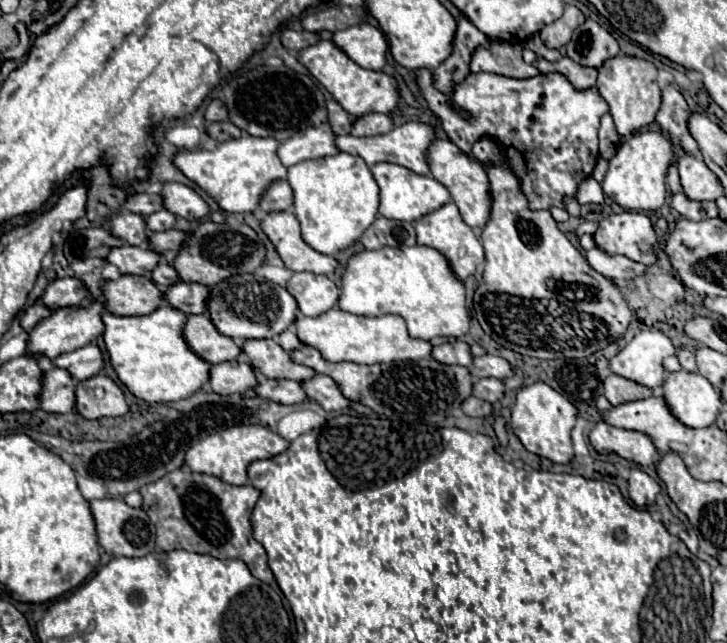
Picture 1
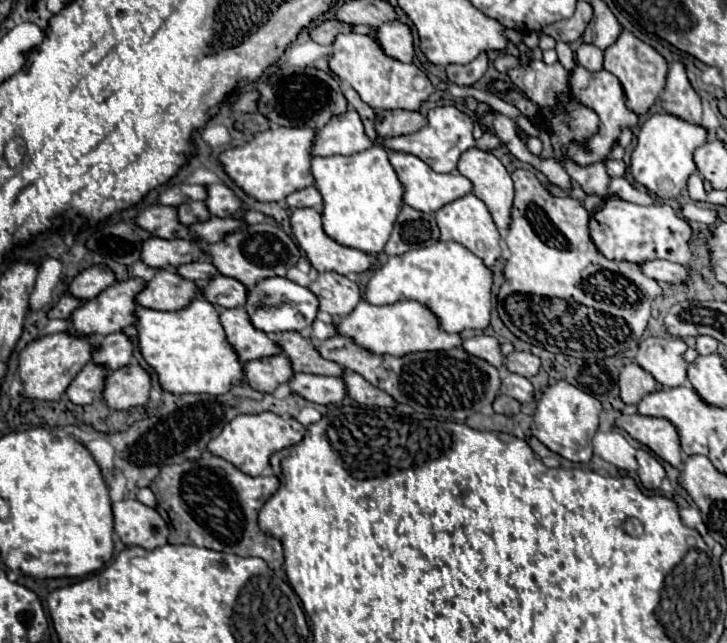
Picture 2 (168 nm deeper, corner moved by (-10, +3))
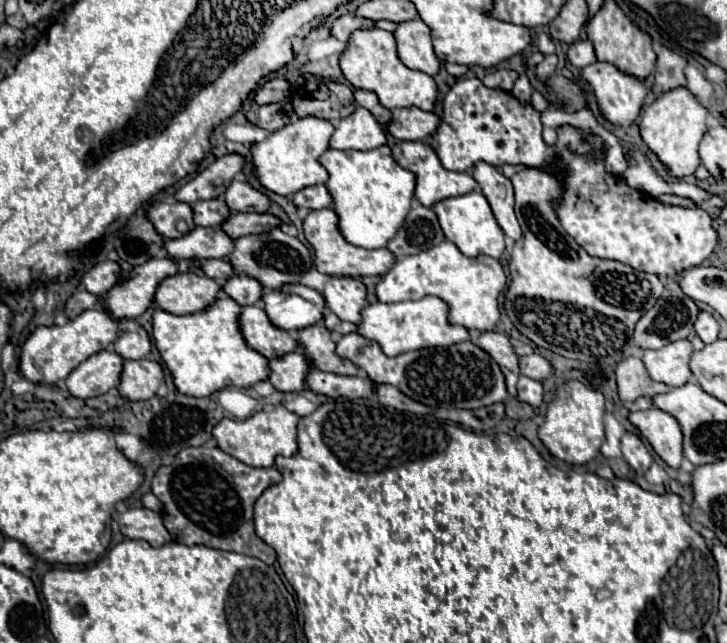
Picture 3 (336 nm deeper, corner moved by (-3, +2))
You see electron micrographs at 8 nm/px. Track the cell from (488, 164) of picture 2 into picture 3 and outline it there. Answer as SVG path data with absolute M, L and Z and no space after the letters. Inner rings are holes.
M479 162L479 166L475 166L475 170L471 174L483 188L483 194L489 200L491 210L493 210L499 226L503 228L503 232L507 236L511 236L513 240L519 240L523 236L523 230L521 230L515 210L513 210L515 194L513 194L511 180L505 178L501 172L497 172L495 166L487 166L485 162Z

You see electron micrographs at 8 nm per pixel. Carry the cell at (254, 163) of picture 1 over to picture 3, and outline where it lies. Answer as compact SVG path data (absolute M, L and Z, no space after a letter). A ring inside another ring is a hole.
M305 116L305 118L295 118L281 130L273 132L267 140L253 144L253 164L257 168L259 182L281 196L293 196L295 192L315 186L315 184L325 184L329 174L321 166L319 156L329 148L329 138L333 134L333 124L323 118L315 116Z

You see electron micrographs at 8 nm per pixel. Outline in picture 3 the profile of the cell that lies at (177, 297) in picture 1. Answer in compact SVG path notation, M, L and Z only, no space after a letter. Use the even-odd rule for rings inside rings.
M235 274L231 276L223 290L235 298L241 306L247 306L247 304L259 304L261 302L261 296L263 296L263 284L247 274Z

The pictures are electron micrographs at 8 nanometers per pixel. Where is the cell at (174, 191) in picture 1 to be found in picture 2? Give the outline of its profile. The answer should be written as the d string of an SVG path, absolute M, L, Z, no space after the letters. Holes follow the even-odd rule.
M212 183L206 185L208 197L206 197L206 207L212 215L216 217L234 217L240 211L240 201L234 197L234 193L222 185L222 183Z

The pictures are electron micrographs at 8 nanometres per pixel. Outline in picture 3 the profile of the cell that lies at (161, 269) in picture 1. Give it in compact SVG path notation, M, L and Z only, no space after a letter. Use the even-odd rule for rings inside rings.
M223 258L205 260L205 262L201 264L201 270L203 270L207 276L215 278L221 286L235 274L235 270L233 270L233 266L229 264L229 260L223 260Z

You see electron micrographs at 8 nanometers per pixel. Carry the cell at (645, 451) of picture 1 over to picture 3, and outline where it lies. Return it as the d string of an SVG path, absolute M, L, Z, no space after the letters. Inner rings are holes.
M651 408L643 412L631 412L629 420L641 430L665 464L679 468L683 458L683 434L679 422L669 412Z

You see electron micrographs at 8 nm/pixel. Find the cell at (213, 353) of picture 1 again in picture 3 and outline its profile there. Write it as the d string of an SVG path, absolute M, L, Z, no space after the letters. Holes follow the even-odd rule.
M245 306L241 312L241 332L251 348L267 358L279 358L283 354L299 350L299 342L287 332L271 324L261 306Z

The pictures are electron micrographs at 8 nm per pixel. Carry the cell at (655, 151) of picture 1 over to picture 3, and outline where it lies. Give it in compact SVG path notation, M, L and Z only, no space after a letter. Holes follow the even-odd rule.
M683 86L663 92L641 116L639 128L643 142L657 154L657 158L667 166L669 174L675 178L689 176L701 166L699 142L707 132L707 108L703 108L697 98Z

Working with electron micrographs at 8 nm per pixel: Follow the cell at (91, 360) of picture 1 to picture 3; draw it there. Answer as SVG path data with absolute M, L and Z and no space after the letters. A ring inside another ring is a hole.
M137 320L123 322L123 332L115 342L115 352L125 360L141 360L151 352L151 338Z

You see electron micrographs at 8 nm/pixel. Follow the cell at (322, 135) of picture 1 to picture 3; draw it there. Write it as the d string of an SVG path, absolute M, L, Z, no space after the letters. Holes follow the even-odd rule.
M357 106L351 116L335 122L335 134L329 146L337 150L371 150L383 144L387 144L385 128L367 108Z

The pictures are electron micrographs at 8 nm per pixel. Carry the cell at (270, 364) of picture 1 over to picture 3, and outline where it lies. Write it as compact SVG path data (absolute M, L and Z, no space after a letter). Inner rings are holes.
M313 324L309 328L299 330L297 342L305 348L305 354L315 364L315 368L343 376L361 374L361 370L351 360L345 360L335 352L333 334L325 326Z

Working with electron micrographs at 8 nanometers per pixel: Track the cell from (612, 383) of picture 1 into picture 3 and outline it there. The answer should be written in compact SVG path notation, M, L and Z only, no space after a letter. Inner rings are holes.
M629 356L629 358L621 360L615 368L615 374L617 374L621 402L633 402L639 396L655 396L669 388L669 386L663 386L663 384L651 380L645 364L637 356Z

